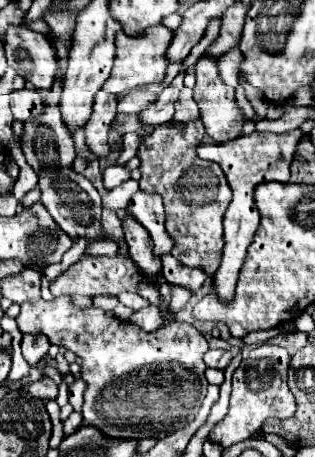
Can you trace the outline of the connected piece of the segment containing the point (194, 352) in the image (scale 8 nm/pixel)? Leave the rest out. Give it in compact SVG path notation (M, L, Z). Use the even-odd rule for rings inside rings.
M59 296L51 302L31 300L21 304L17 324L21 332L43 334L49 338L51 344L65 346L83 360L81 374L83 380L89 384L85 390L85 404L81 412L83 424L97 424L97 428L101 428L105 436L131 436L141 440L153 434L163 436L165 432L183 428L195 418L207 394L203 354L209 350L209 346L203 334L191 324L173 322L155 332L145 332L135 324L121 322L117 318L107 318L101 308L75 308L69 302L69 296Z

